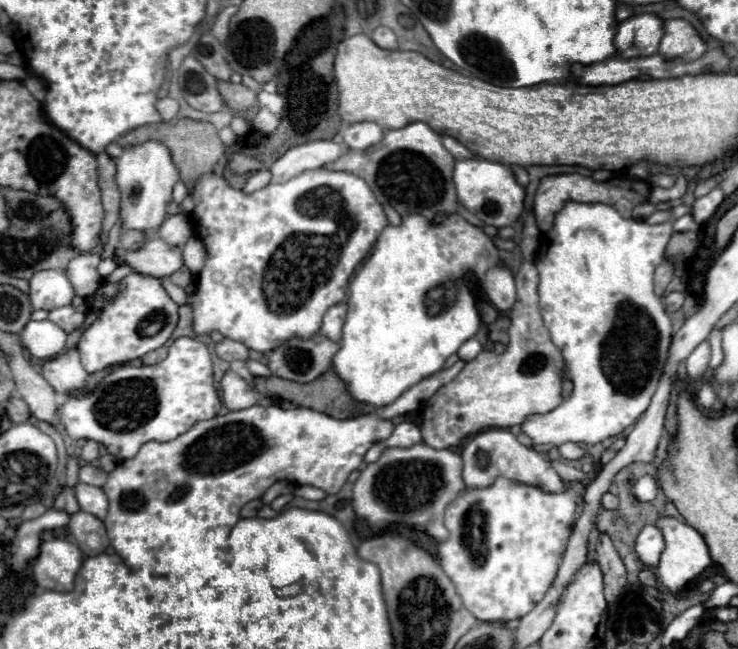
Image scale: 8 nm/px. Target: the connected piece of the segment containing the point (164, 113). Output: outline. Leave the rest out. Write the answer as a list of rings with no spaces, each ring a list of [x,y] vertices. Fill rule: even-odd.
[[[171,97],[159,99],[157,101],[157,111],[161,113],[161,117],[165,121],[173,121],[177,117],[177,113],[179,113],[179,103],[175,99],[171,99]]]

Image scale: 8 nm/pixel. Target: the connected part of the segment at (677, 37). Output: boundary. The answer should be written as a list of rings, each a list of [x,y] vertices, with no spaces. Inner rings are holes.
[[[669,19],[665,21],[665,35],[657,53],[665,59],[695,61],[705,53],[705,41],[699,37],[689,21]]]

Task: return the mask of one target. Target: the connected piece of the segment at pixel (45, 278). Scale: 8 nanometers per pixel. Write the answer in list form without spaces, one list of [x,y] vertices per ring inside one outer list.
[[[47,269],[41,273],[35,273],[29,281],[29,299],[35,309],[57,309],[63,305],[69,305],[75,297],[73,285],[69,283],[65,271],[61,269]]]

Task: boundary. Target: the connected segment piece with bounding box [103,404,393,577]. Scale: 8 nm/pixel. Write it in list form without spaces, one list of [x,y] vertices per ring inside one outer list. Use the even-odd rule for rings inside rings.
[[[272,404],[268,407],[261,405],[253,405],[249,409],[241,409],[241,411],[229,411],[225,415],[215,415],[213,419],[207,421],[199,421],[197,425],[193,425],[187,433],[183,433],[181,437],[167,441],[167,443],[159,443],[159,441],[149,441],[141,447],[141,451],[133,457],[133,459],[125,459],[121,461],[107,477],[107,483],[103,485],[103,491],[109,499],[109,511],[105,517],[105,527],[107,527],[107,535],[109,541],[113,545],[113,549],[123,557],[123,561],[129,567],[147,567],[157,575],[165,575],[165,577],[183,577],[183,575],[195,575],[195,577],[203,577],[209,575],[209,571],[213,571],[219,561],[223,561],[223,547],[227,545],[227,537],[233,529],[233,525],[239,521],[239,511],[245,503],[261,497],[275,481],[289,481],[293,485],[313,485],[319,487],[327,493],[337,493],[347,477],[351,475],[351,471],[359,469],[359,465],[363,463],[363,457],[367,453],[367,449],[375,443],[375,441],[383,441],[391,435],[393,431],[393,423],[385,421],[381,417],[377,417],[375,413],[367,413],[367,415],[359,415],[353,419],[333,419],[325,413],[313,411],[313,409],[303,409],[303,407],[295,407],[295,409],[281,409],[278,404]]]

